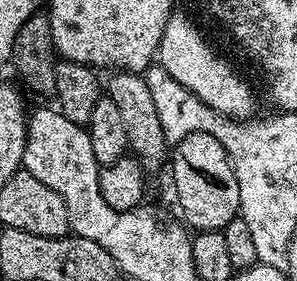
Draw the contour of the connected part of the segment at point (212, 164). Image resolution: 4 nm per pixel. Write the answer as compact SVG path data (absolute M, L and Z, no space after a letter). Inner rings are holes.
M186 134L171 149L172 188L180 203L183 223L196 232L219 232L240 214L238 178L234 178L234 166L218 138L214 134Z

